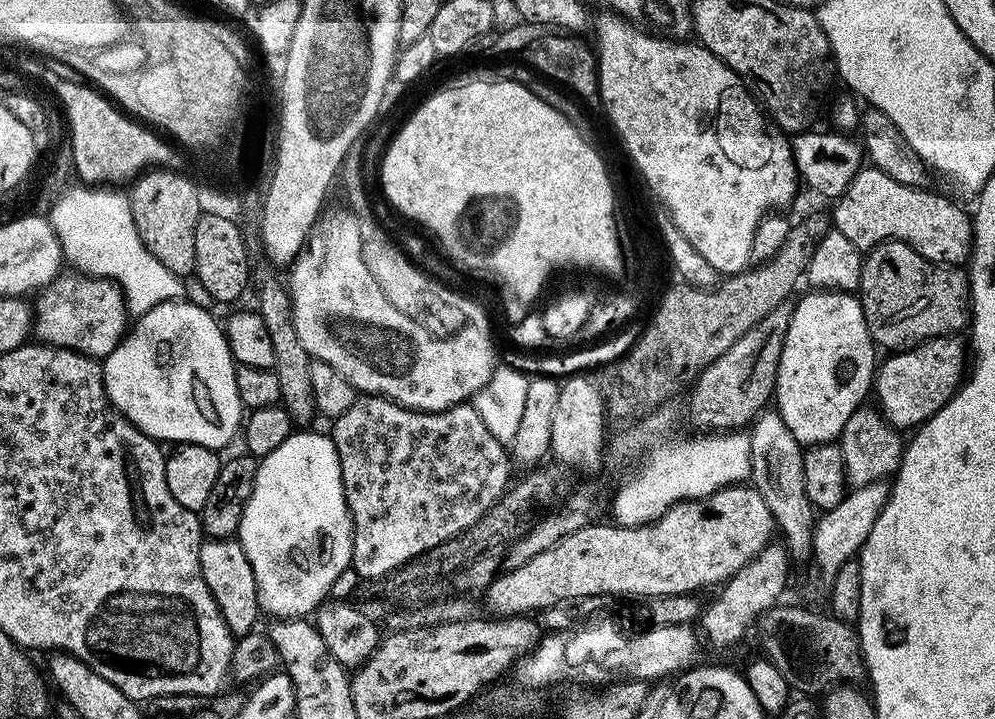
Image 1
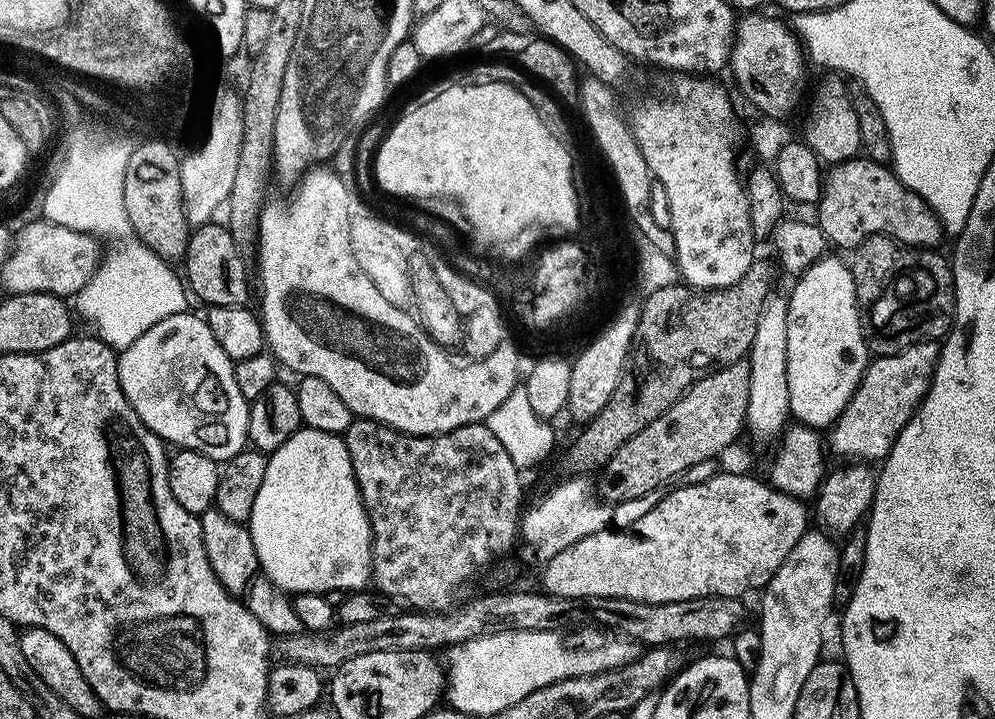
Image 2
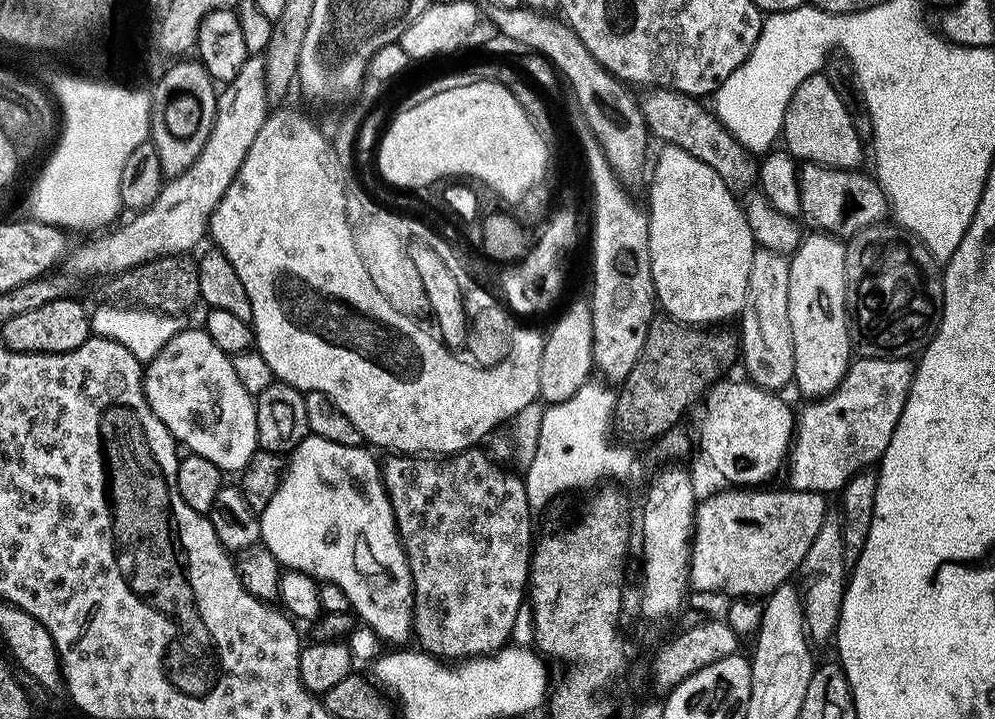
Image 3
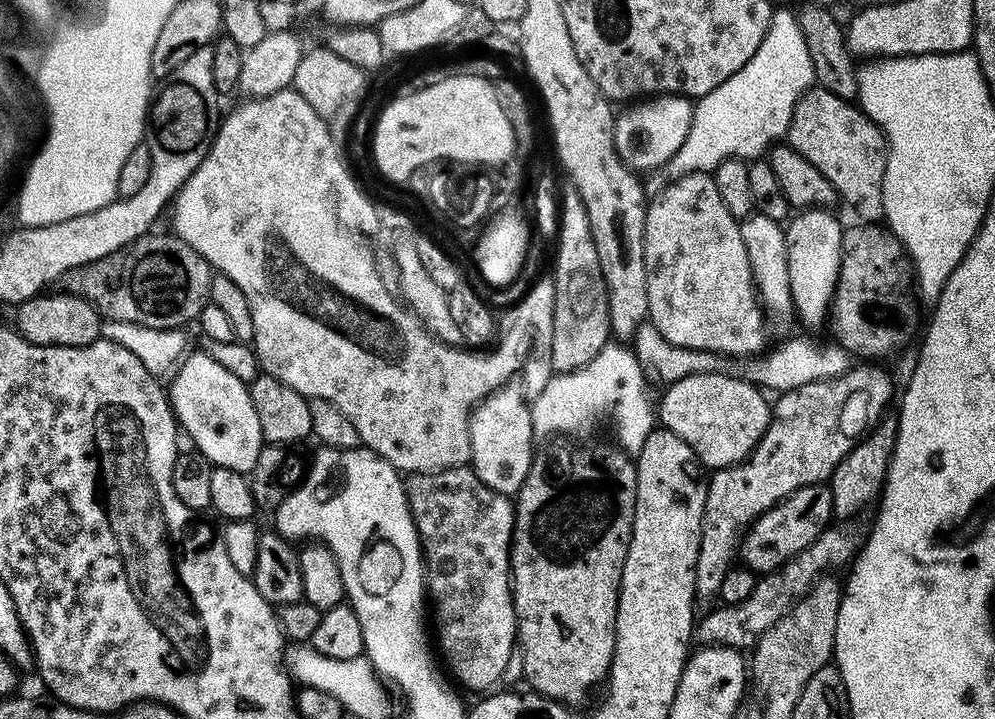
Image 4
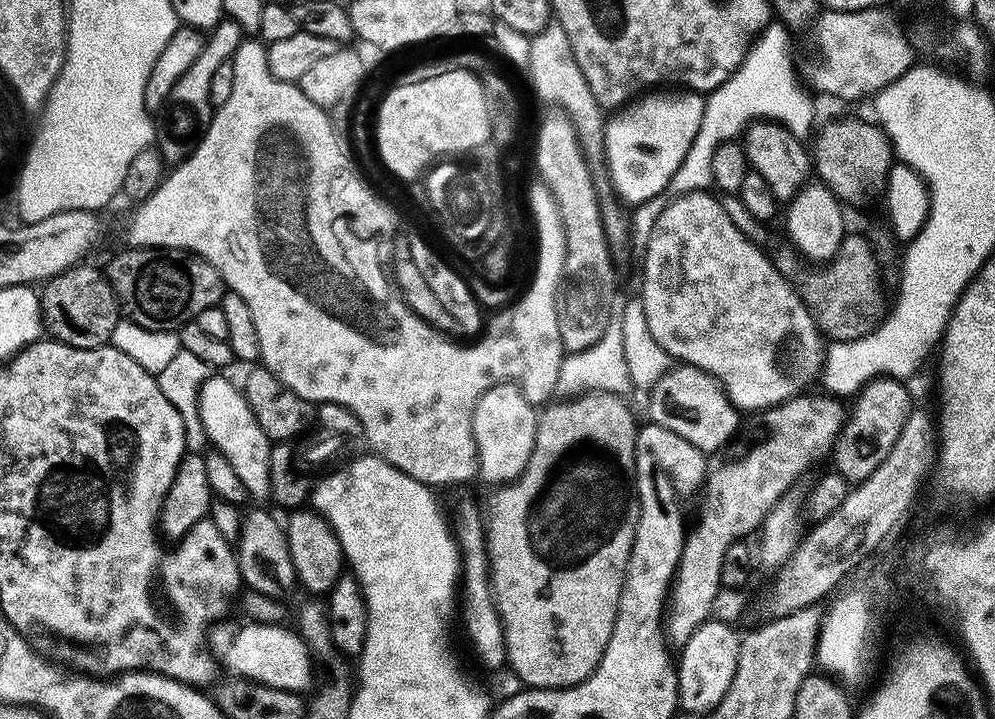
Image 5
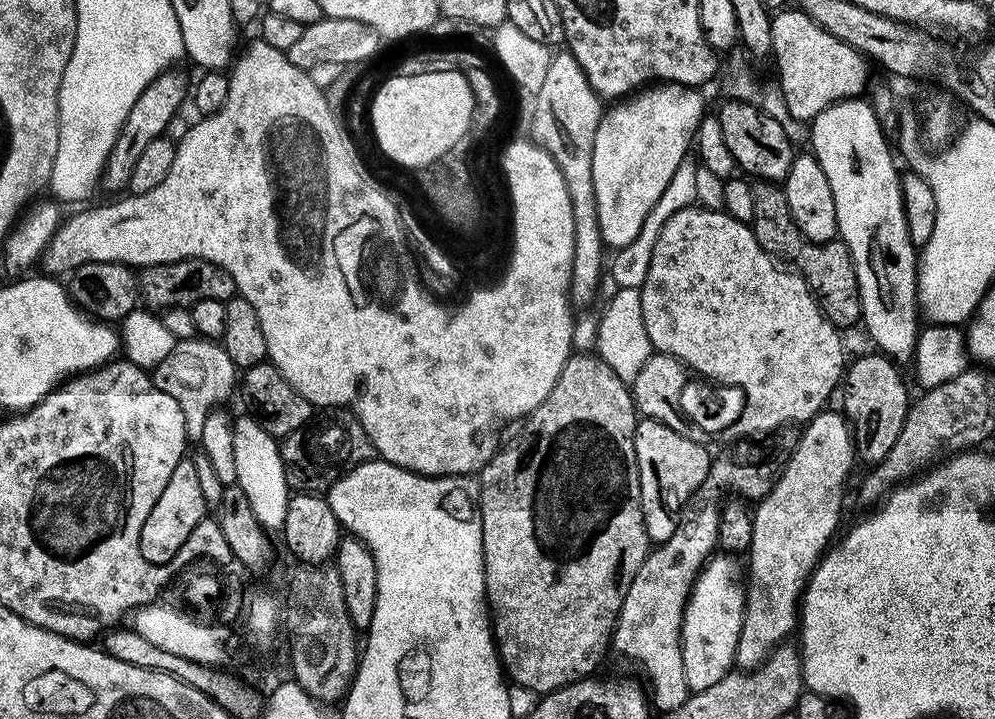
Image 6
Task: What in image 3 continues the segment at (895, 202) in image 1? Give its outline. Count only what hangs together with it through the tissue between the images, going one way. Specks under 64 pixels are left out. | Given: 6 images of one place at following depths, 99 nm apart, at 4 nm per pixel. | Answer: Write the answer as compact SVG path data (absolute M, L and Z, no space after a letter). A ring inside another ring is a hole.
M801 163L798 168L800 178L800 214L799 219L805 225L809 224L809 229L818 232L827 232L828 235L837 238L851 238L863 228L868 228L871 224L881 223L890 212L888 196L884 189L880 187L880 181L868 176L863 170L849 170L847 168L828 168L820 164Z

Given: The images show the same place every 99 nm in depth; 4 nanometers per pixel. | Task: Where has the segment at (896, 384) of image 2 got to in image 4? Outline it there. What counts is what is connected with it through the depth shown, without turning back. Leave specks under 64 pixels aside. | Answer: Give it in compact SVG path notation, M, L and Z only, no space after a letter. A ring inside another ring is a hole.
M851 367L843 376L838 376L834 380L815 380L806 386L798 386L789 392L781 392L775 397L774 403L771 405L772 421L768 424L768 429L762 434L762 438L756 443L756 448L748 455L748 459L740 464L734 464L731 468L717 468L711 473L710 479L707 481L708 497L706 498L706 506L704 507L704 529L700 535L700 553L698 554L698 562L696 563L696 591L701 597L712 596L724 584L724 575L728 572L728 563L732 560L732 555L737 555L738 545L742 540L742 533L755 522L763 512L770 511L775 508L782 500L788 499L789 496L795 494L799 488L811 488L813 484L822 484L831 481L834 470L838 466L838 462L842 462L842 458L846 458L846 454L850 454L850 450L859 441L863 440L865 435L872 431L877 424L880 423L884 412L888 408L888 403L892 400L892 380L880 368L856 368Z

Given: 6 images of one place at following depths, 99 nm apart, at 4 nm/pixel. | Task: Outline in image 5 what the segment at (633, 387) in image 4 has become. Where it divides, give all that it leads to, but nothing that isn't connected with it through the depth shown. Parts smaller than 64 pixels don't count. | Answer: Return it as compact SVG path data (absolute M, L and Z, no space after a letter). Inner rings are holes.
M613 287L607 307L606 327L601 338L584 351L565 355L559 366L556 383L556 389L561 397L570 398L587 391L612 392L624 396L631 391L632 379L629 376L623 349L623 315L629 299L629 295L620 290L620 287Z

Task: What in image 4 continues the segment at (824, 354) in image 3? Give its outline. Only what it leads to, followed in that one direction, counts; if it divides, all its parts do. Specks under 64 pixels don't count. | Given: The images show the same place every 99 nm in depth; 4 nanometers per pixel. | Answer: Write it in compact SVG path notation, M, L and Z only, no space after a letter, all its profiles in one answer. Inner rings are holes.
M823 208L797 211L787 221L784 233L790 262L790 294L799 323L804 323L808 328L820 328L823 324L825 327L840 277L844 228L832 214Z

